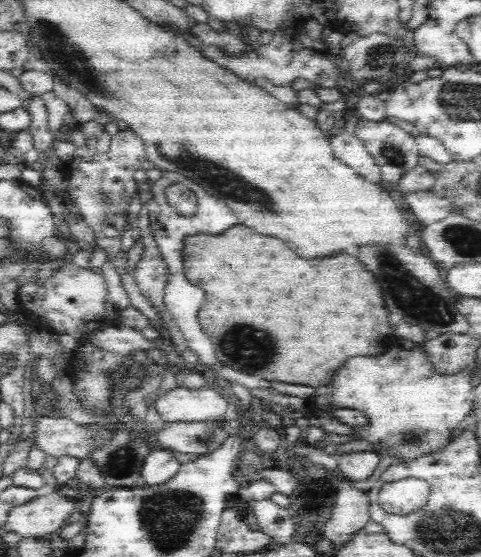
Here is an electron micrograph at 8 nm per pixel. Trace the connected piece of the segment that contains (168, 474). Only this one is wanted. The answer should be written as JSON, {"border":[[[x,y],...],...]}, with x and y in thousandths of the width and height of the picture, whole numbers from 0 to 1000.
{"border":[[[318,808],[301,822],[297,862],[301,862],[306,873],[347,869],[351,862],[360,862],[368,855],[368,847],[376,844],[376,837],[380,833],[372,833],[372,826],[364,822],[360,808]]]}

